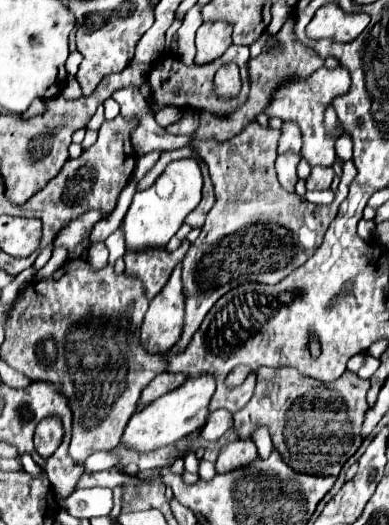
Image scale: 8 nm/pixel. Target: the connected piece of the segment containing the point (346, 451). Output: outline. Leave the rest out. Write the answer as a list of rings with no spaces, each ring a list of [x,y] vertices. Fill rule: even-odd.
[[[261,367],[261,369],[257,369],[257,387],[255,387],[255,393],[253,393],[253,397],[251,397],[251,401],[241,409],[241,411],[237,411],[235,415],[233,415],[233,419],[235,419],[235,431],[239,433],[239,439],[251,439],[251,435],[253,435],[253,431],[255,429],[259,429],[259,427],[267,427],[269,429],[269,433],[271,433],[271,439],[273,439],[273,445],[275,445],[275,449],[279,451],[279,455],[283,457],[283,461],[287,461],[287,465],[291,465],[291,469],[295,469],[297,473],[307,473],[307,475],[333,475],[333,477],[337,477],[339,475],[339,471],[341,471],[341,467],[345,465],[345,461],[359,449],[359,445],[361,445],[361,441],[363,441],[363,437],[361,437],[361,423],[363,423],[363,415],[365,415],[365,411],[367,411],[367,401],[365,401],[365,395],[367,395],[367,391],[369,391],[369,381],[365,381],[365,379],[359,379],[355,373],[351,373],[351,371],[345,371],[337,381],[333,381],[331,385],[329,383],[321,383],[321,381],[315,381],[315,379],[311,379],[311,377],[305,377],[305,375],[301,375],[299,371],[292,367],[282,367],[282,368],[271,368],[271,367]],[[314,387],[318,387],[317,389],[317,399],[321,401],[321,403],[329,403],[329,409],[327,407],[319,407],[317,403],[317,399],[315,397],[311,397],[311,395],[305,394]]]

